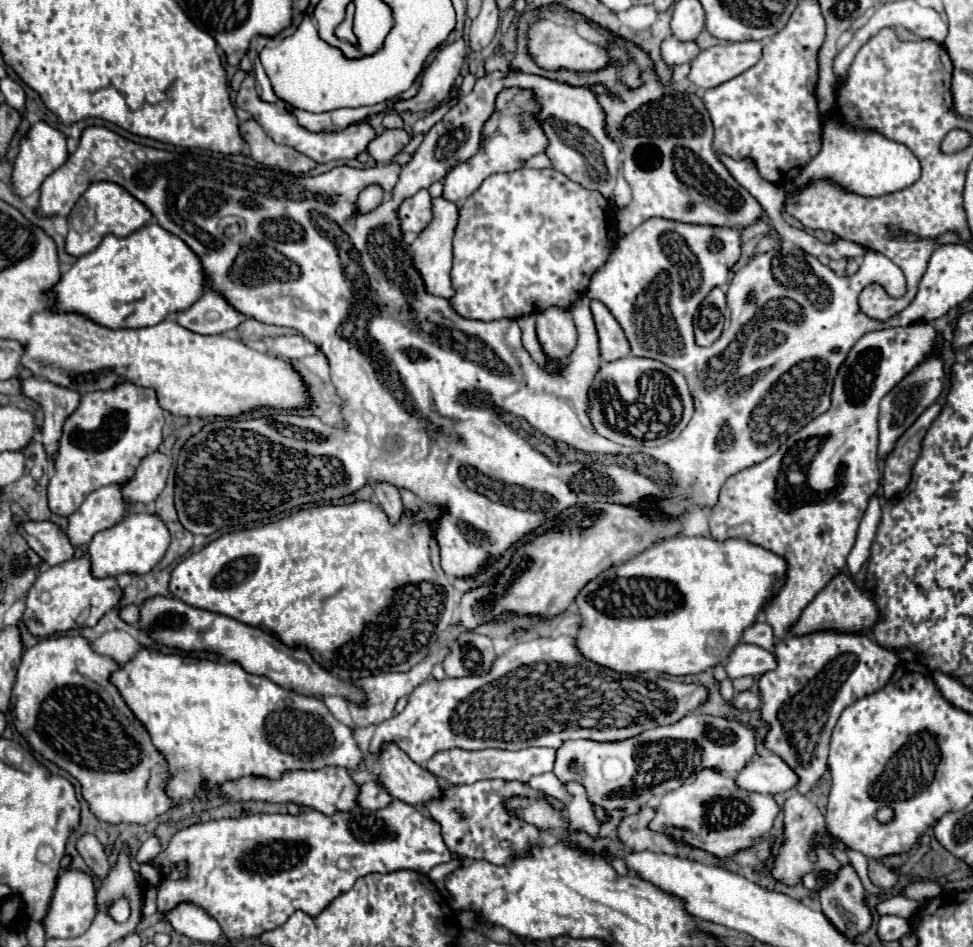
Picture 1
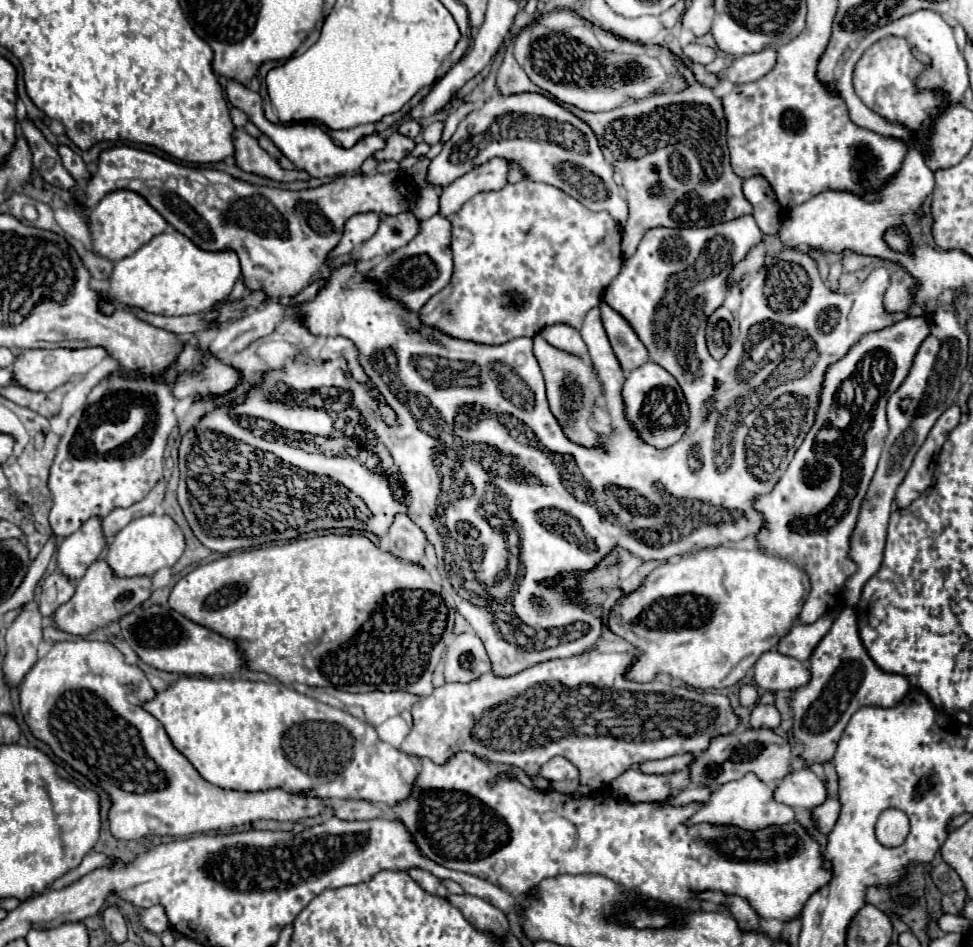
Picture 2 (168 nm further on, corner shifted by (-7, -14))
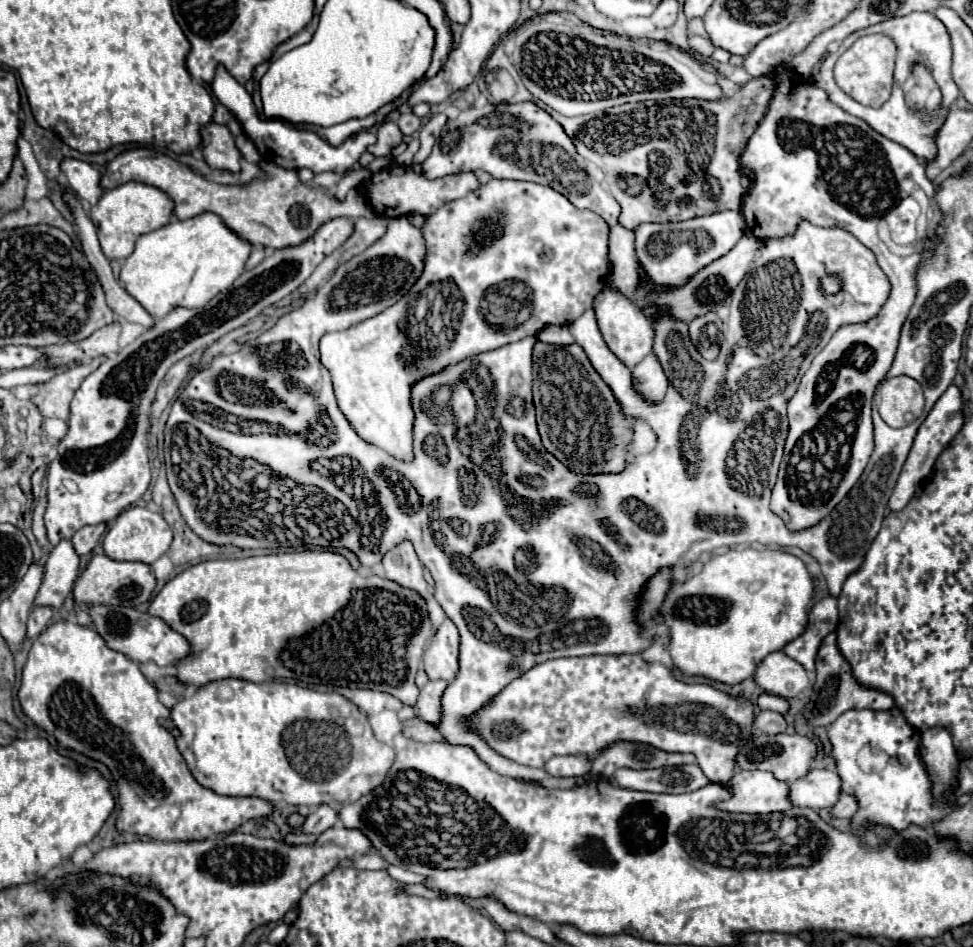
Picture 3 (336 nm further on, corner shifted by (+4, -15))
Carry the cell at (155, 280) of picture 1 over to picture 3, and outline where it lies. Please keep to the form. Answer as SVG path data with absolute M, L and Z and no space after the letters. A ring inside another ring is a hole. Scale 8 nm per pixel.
M207 211L185 221L180 221L173 216L169 225L151 231L147 235L141 235L137 239L133 255L129 255L121 267L119 281L123 283L127 293L133 295L153 317L165 317L175 307L203 307L217 293L231 287L233 281L245 271L245 263L251 255L251 249L253 245L241 239L235 231L231 231L221 221L219 215Z

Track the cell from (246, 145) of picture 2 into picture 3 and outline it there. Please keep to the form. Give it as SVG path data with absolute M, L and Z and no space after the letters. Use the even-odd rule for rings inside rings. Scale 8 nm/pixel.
M207 123L201 127L201 151L209 167L221 171L239 171L239 151L235 147L233 135L225 125Z

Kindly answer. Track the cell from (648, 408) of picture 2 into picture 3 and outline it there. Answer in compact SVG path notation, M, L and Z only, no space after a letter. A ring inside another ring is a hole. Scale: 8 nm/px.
M649 353L639 365L633 367L633 381L637 391L649 399L659 401L667 391L667 377L655 353Z

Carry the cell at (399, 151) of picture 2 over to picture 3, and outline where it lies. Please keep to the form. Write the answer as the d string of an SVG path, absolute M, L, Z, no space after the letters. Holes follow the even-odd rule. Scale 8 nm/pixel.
M385 121L385 123L379 127L379 131L377 131L377 143L375 143L375 145L369 145L367 151L373 153L375 157L391 155L391 149L397 147L401 141L403 141L403 135L401 135L397 123Z

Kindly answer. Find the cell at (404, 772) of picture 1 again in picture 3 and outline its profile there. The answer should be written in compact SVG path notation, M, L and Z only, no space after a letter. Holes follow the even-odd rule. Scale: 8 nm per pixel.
M221 679L221 681L213 681L213 683L207 683L203 687L199 687L191 697L185 697L181 699L173 709L171 709L171 719L169 721L163 721L165 727L177 727L181 731L181 737L177 739L177 745L179 745L179 751L181 755L185 757L187 761L187 767L189 771L193 773L193 777L207 789L219 793L219 795L241 795L241 797L261 797L261 799L267 799L274 805L274 812L270 819L280 829L280 832L289 830L289 826L286 824L286 820L289 815L299 812L298 807L311 807L311 805L329 805L333 807L335 811L339 811L341 805L345 803L351 803L351 801L357 801L361 795L367 795L371 789L375 789L377 785L383 783L389 767L393 765L395 761L395 751L393 747L381 743L375 739L373 731L371 731L371 725L369 725L369 719L365 713L359 711L359 725L357 725L357 705L351 703L349 699L345 699L343 695L339 693L321 693L321 691L313 691L309 687L301 687L301 685L295 685L295 683L283 683L283 681L267 681L267 683L251 683L251 681L241 681L241 679Z

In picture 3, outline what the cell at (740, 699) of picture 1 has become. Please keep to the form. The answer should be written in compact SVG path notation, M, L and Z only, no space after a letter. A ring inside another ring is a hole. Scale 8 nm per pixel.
M761 711L755 717L755 725L753 725L759 733L767 733L767 735L777 735L777 733L785 733L787 729L787 721L781 713L775 711Z

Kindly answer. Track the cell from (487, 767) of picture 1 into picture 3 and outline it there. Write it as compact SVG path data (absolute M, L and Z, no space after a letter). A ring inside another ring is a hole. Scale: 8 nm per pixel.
M563 755L553 757L545 765L545 771L553 777L581 777L591 771L591 761L587 755Z

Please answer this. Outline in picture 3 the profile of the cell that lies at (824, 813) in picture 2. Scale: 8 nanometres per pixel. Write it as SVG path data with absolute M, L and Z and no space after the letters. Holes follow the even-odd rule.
M841 795L841 799L837 801L837 805L833 807L833 815L835 817L853 817L857 813L857 797L855 795Z

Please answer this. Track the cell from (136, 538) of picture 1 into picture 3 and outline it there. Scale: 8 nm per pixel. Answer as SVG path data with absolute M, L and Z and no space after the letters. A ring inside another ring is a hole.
M129 507L123 511L117 521L111 525L109 533L105 535L105 555L117 561L141 561L141 563L155 563L161 555L169 551L173 533L167 521L163 519L161 513L149 509L149 507Z

